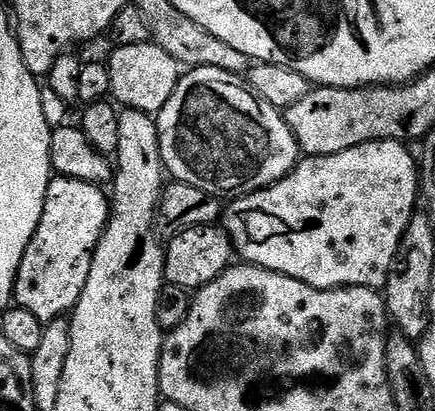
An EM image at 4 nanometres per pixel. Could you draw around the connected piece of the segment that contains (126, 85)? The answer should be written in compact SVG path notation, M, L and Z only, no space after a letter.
M153 41L141 45L115 47L112 52L111 59L106 60L106 65L109 69L114 102L124 103L124 108L133 111L158 113L165 105L165 101L173 97L173 89L181 78L181 64L173 57L169 57L169 53L165 53L165 49L161 49Z

